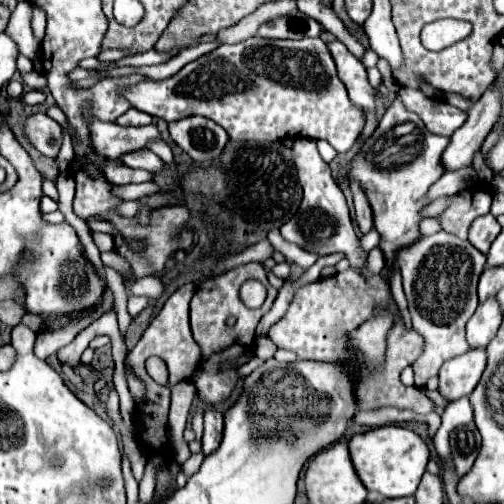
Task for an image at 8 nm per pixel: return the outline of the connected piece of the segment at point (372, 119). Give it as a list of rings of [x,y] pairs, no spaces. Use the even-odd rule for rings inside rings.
[[[330,42],[328,50],[336,62],[340,80],[346,84],[350,100],[364,110],[364,128],[356,140],[356,148],[360,150],[364,140],[368,140],[368,136],[372,136],[372,132],[376,130],[378,118],[376,118],[376,90],[370,86],[368,82],[368,74],[366,68],[360,60],[356,60],[348,48],[342,42]]]

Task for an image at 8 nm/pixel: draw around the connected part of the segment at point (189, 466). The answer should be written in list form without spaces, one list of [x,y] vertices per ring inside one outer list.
[[[196,452],[196,454],[192,454],[184,464],[182,464],[182,468],[184,468],[184,472],[186,472],[186,476],[192,476],[198,468],[200,468],[200,464],[202,464],[202,460],[204,460],[204,454],[202,452]]]

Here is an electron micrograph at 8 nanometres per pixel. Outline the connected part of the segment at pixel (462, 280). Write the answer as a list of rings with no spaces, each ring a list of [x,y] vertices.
[[[442,230],[432,236],[422,236],[408,248],[400,248],[396,252],[396,262],[402,270],[402,282],[414,330],[420,332],[426,342],[422,356],[412,364],[416,386],[422,388],[426,386],[428,378],[438,376],[440,366],[448,358],[460,356],[470,348],[464,326],[478,306],[476,284],[486,266],[486,256],[468,240],[460,240]]]

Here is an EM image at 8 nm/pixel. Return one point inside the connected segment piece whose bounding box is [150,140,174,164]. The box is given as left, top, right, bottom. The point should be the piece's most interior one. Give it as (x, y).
(161, 148)

